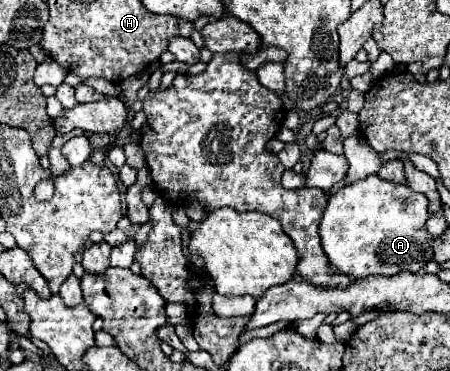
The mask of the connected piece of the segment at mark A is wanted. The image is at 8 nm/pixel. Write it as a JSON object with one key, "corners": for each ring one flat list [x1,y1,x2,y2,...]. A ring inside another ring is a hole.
{"corners":[[369,175,353,185,341,187,329,197,319,225,321,247,329,259,329,269,333,273,343,273,351,279,363,279,367,275,397,275,401,271,417,273,425,263,433,259,433,251,429,245,431,235,425,229,427,219,429,213,425,195,415,193,407,185,389,183,383,181,379,175]]}

